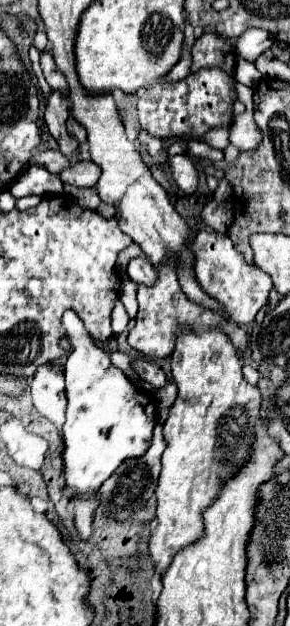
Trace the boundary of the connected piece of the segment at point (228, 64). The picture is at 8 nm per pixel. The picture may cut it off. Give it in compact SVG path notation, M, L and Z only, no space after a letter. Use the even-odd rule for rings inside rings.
M205 32L201 38L197 38L191 46L191 56L191 72L197 72L201 68L223 68L229 72L229 76L233 76L237 54L233 46L215 32Z

